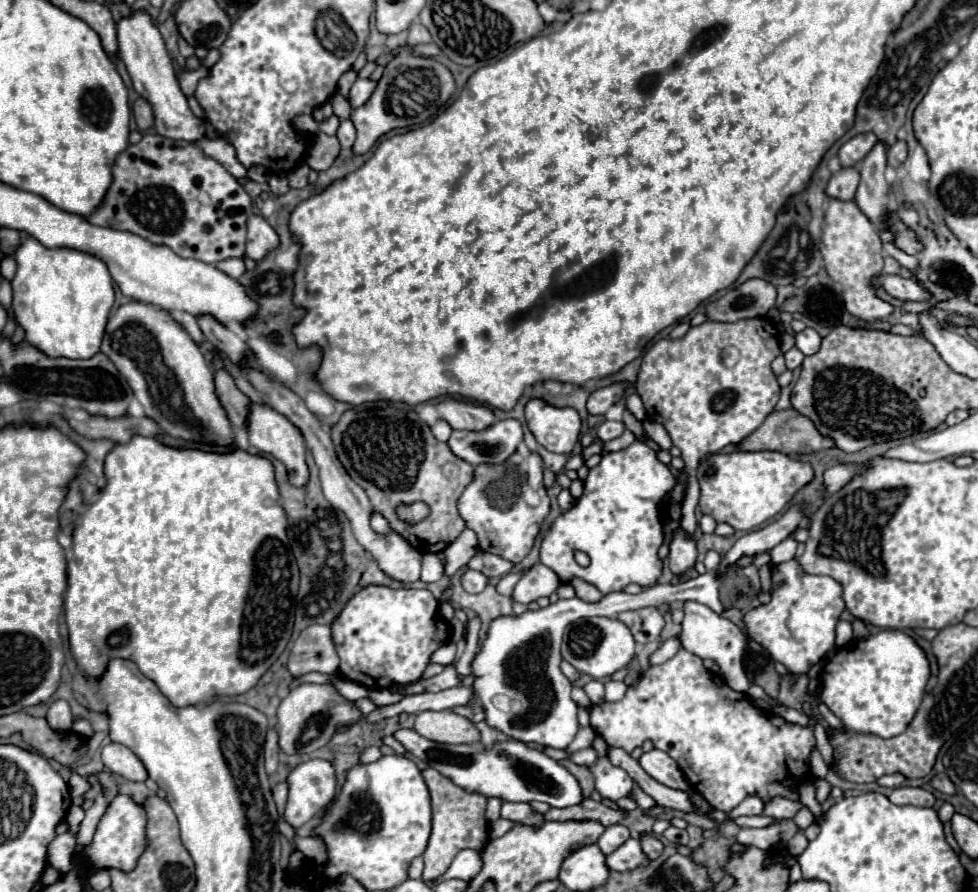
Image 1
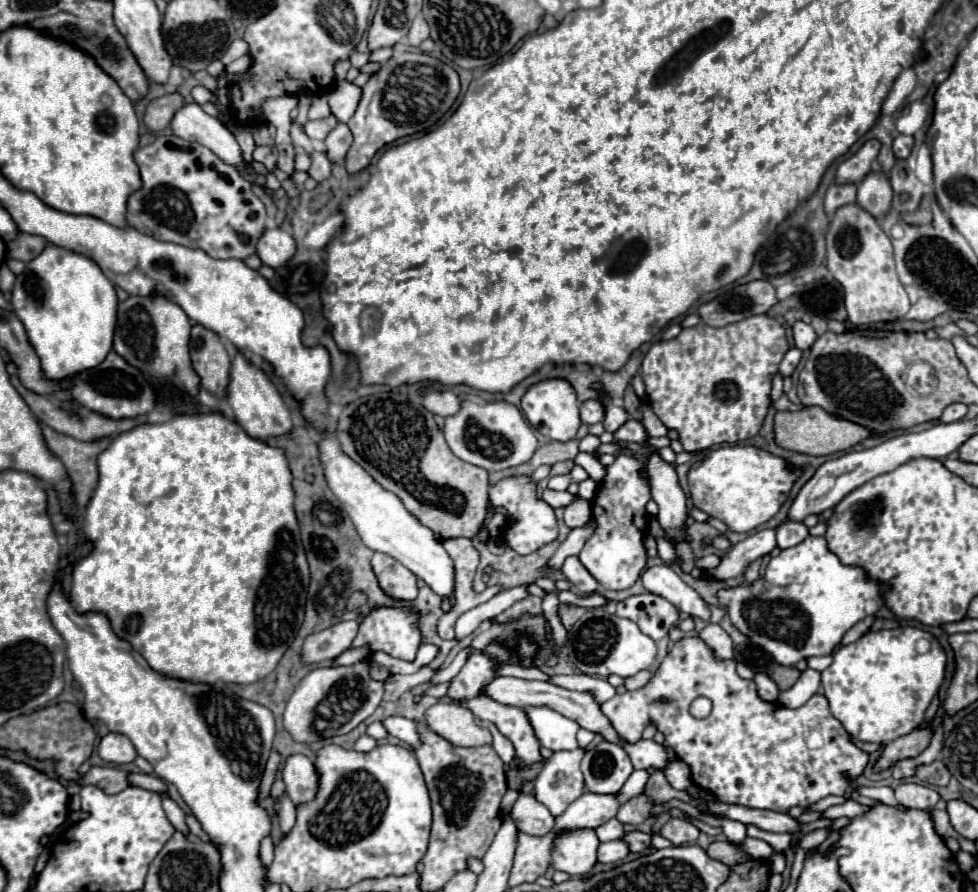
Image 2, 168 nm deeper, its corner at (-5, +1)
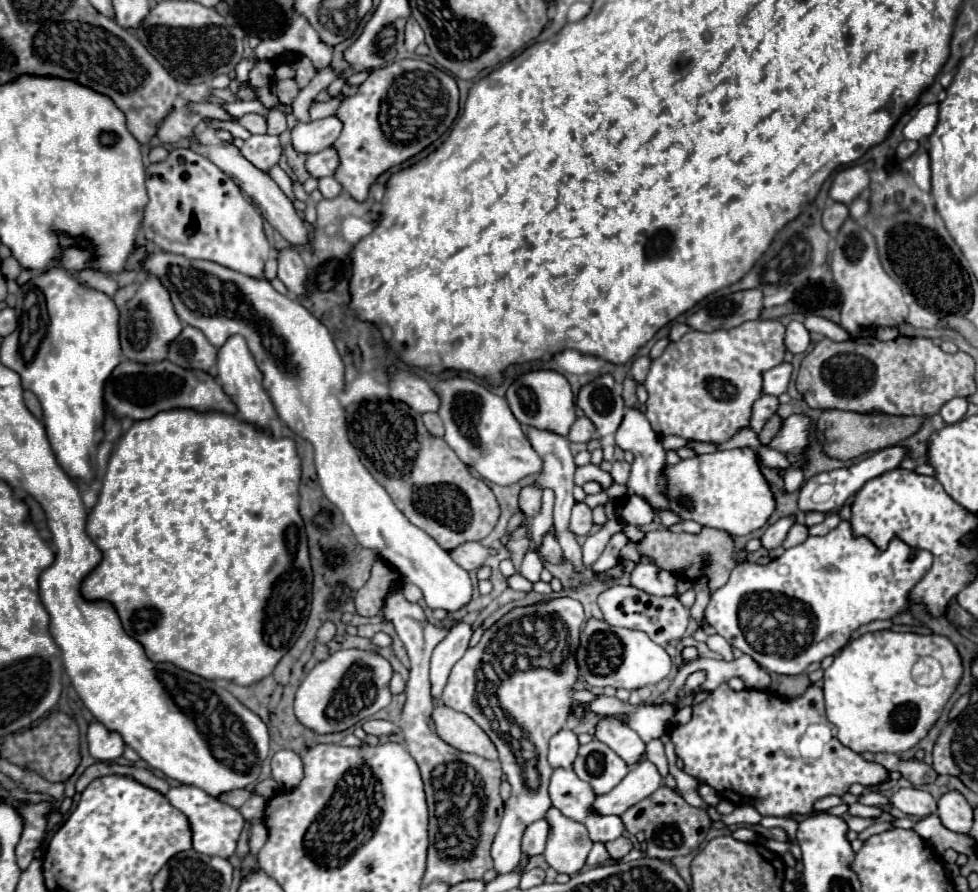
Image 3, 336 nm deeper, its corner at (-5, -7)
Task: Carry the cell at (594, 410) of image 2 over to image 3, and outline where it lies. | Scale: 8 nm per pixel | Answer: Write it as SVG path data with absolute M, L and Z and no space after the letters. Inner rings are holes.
M578 417L570 427L568 439L574 443L588 443L594 437L594 425L586 417Z

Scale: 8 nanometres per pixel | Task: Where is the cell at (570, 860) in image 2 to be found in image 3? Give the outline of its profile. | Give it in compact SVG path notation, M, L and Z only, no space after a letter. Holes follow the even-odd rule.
M550 807L544 815L550 825L544 857L552 869L558 873L574 875L586 865L586 855L590 853L592 841L582 823L562 815L556 807Z

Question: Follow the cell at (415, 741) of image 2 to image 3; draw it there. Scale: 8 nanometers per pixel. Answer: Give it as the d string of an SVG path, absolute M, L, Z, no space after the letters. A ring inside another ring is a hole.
M368 719L362 723L362 729L370 735L390 735L390 733L398 733L398 727L390 721L376 721L376 719Z

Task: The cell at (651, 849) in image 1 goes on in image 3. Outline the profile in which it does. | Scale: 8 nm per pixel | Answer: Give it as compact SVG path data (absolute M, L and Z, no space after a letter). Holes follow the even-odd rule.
M618 837L618 839L606 843L606 851L610 853L612 859L620 859L620 857L624 857L628 851L632 851L632 843L630 843L626 837Z

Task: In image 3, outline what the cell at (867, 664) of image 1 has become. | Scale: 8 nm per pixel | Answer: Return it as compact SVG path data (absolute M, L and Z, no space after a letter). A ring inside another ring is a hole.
M876 631L852 639L834 659L834 663L824 671L824 697L826 697L826 715L832 725L838 729L838 739L842 745L850 747L856 753L902 753L918 745L926 737L930 727L938 721L946 701L956 691L962 679L962 659L956 645L944 635L918 635L918 633L894 633L894 631ZM930 655L938 659L944 667L944 675L936 685L924 687L912 679L912 665L916 659Z

